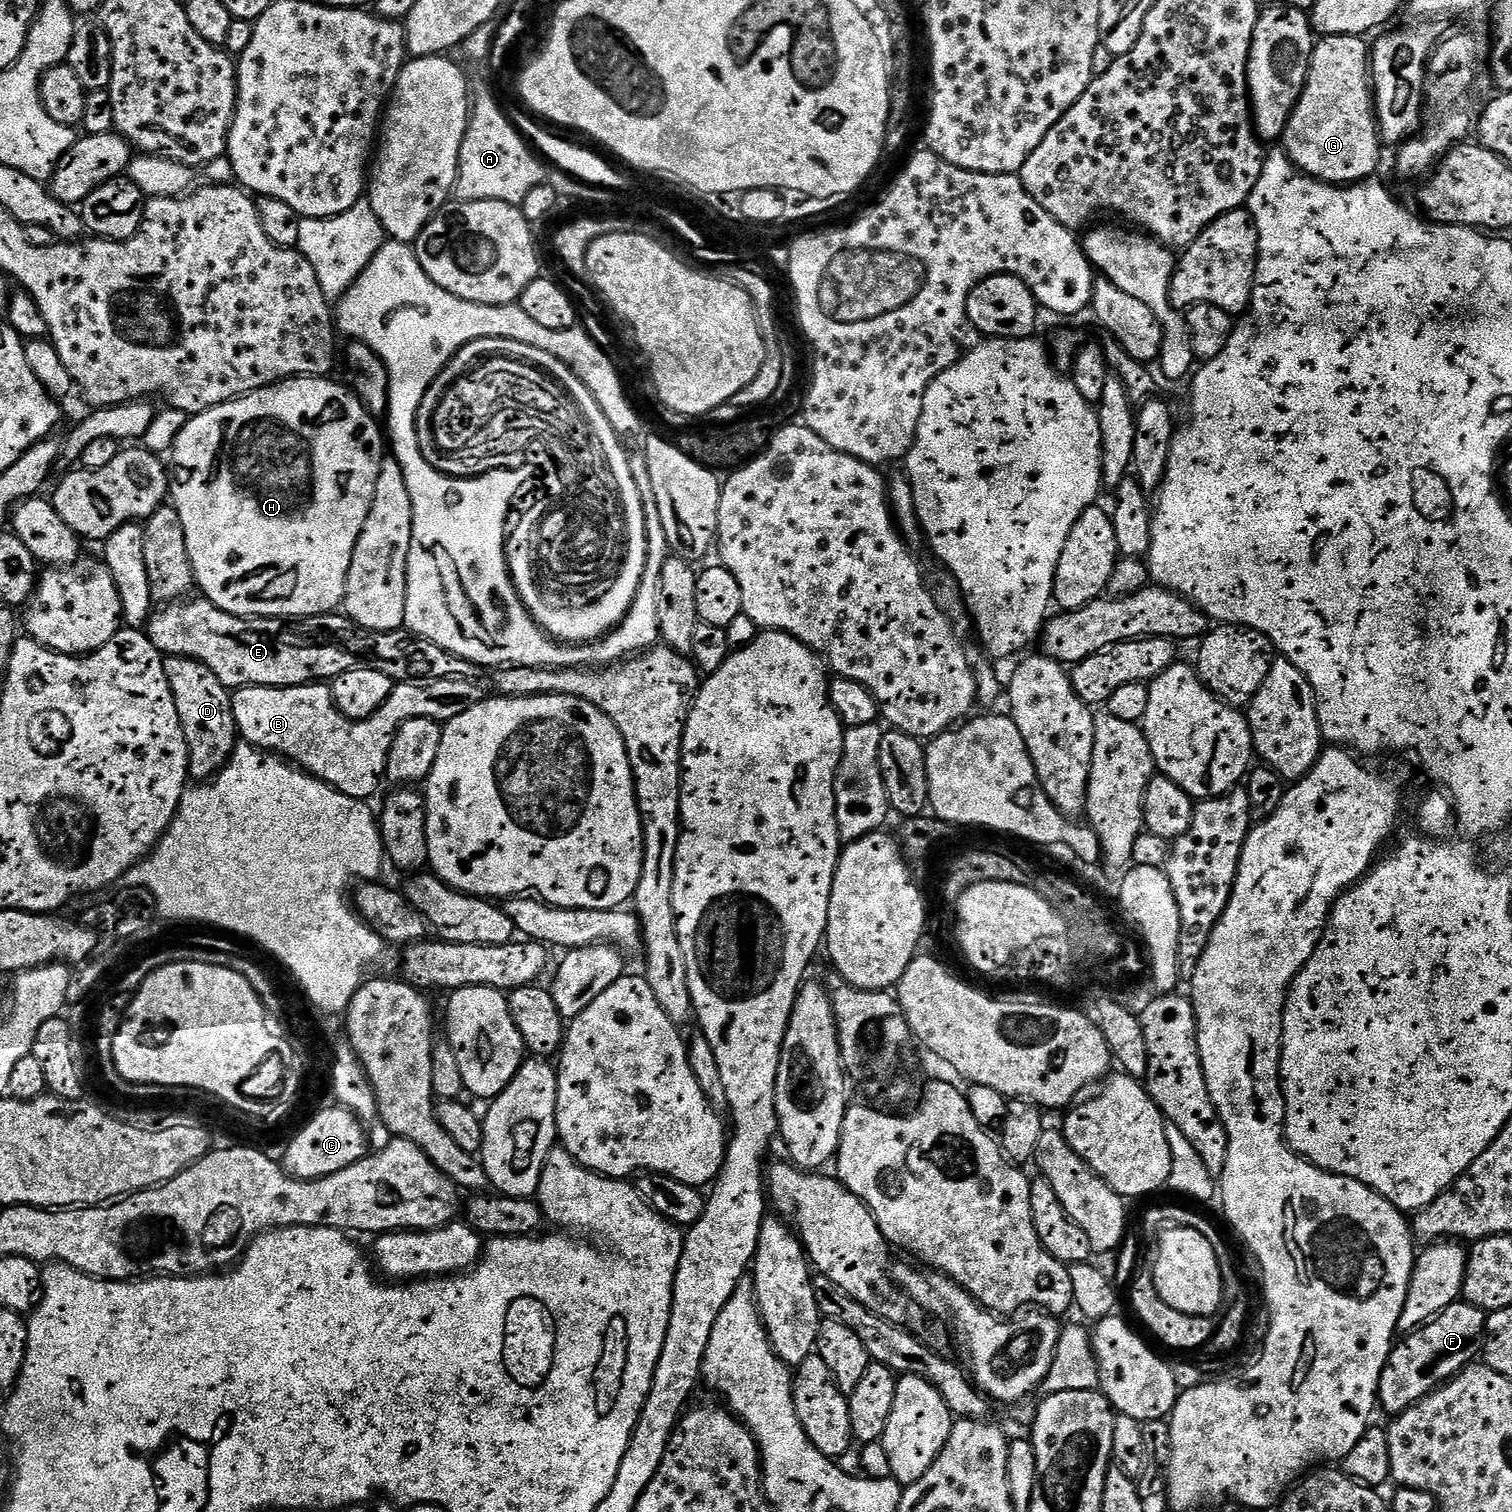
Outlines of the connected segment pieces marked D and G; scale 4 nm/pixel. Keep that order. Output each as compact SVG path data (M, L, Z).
M185 656L167 657L164 662L164 669L166 670L166 678L171 684L171 693L174 694L174 704L178 706L178 718L182 722L182 734L186 738L188 775L193 781L207 782L224 769L238 743L231 691L223 686L208 666L203 666L194 659L186 659Z
M1320 36L1315 41L1306 86L1284 131L1282 148L1304 175L1328 184L1358 184L1377 175L1382 141L1376 122L1370 44L1365 37Z

